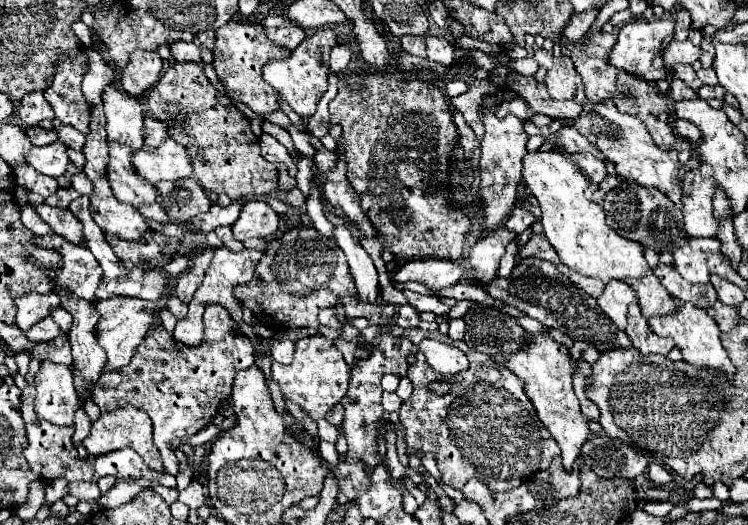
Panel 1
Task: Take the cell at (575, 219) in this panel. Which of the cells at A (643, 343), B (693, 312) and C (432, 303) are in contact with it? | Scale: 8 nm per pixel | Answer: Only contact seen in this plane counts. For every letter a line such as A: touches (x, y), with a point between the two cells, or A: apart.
A: touches (642, 312)
B: touches (667, 314)
C: apart

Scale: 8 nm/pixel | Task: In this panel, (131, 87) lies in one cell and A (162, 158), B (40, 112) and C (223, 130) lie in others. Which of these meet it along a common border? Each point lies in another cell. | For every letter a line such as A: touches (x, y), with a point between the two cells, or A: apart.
A: apart
B: apart
C: touches (158, 78)

